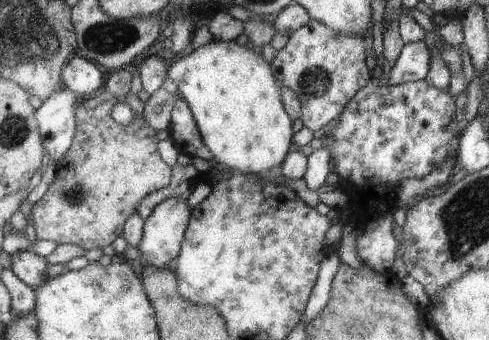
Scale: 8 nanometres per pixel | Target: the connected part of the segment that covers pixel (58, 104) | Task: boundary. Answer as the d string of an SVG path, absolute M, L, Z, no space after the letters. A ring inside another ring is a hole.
M65 87L48 96L35 111L41 144L55 162L71 144L79 100L79 96Z

